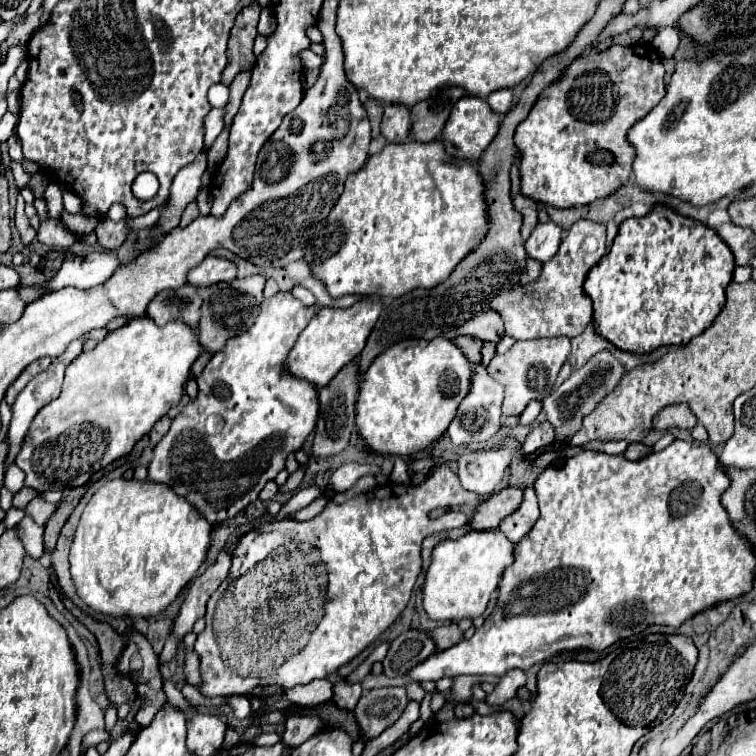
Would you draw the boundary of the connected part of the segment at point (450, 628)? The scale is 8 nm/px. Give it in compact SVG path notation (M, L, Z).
M457 623L437 627L437 629L429 631L429 635L435 639L435 643L437 643L437 651L449 649L449 647L453 647L455 643L459 643L459 641L463 639L463 633L461 633L461 629L459 629Z

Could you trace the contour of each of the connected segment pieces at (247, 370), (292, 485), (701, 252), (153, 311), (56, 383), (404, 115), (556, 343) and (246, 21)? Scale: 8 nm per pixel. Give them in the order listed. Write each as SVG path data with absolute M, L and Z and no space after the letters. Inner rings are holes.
M279 291L271 299L263 299L261 313L253 327L247 333L229 339L229 343L211 357L203 373L197 377L197 397L183 407L183 411L173 419L169 433L155 447L155 455L149 465L149 479L155 483L165 483L175 493L187 497L213 525L247 509L247 505L257 499L259 489L285 469L283 463L287 455L295 453L315 429L319 415L319 389L313 383L283 371L295 339L315 313L315 305L305 307L289 293ZM211 415L223 421L223 427L215 435L205 431L205 421Z
M299 465L299 469L295 471L295 473L291 473L289 475L289 479L285 481L285 485L279 489L281 493L285 493L285 491L293 491L293 489L297 489L299 487L299 483L301 483L301 479L303 479L303 471L305 471L305 467L303 465Z
M657 203L647 215L629 217L619 225L609 253L587 273L583 289L593 301L593 321L601 337L619 349L649 353L661 345L685 345L701 335L723 309L727 287L733 281L733 269L735 255L715 229L677 213L673 207Z
M183 285L177 291L161 291L147 305L147 315L157 323L165 325L167 321L181 319L193 329L199 323L199 307L201 297L197 295L193 285Z
M81 339L73 341L73 343L67 347L67 351L63 351L63 355L59 355L59 357L49 365L47 371L43 371L41 375L37 375L35 379L31 379L29 385L27 385L27 387L19 393L19 397L15 399L15 403L13 403L13 419L11 419L9 433L7 433L7 459L5 459L5 467L9 467L9 465L15 463L17 455L19 455L19 451L21 451L23 439L25 439L25 435L27 435L27 431L29 431L31 421L33 421L33 415L35 415L41 407L45 407L47 403L51 403L53 399L59 397L61 383L63 383L63 375L65 375L63 371L65 371L65 367L81 353L81 347L83 347L83 341L81 341Z
M399 103L385 105L381 133L387 137L389 143L401 143L409 135L409 107Z
M557 337L557 339L533 339L533 341L517 341L515 347L511 347L503 355L495 355L491 363L487 365L487 373L505 387L505 399L503 399L503 415L507 417L519 417L529 401L539 399L543 401L545 395L553 391L555 379L563 363L567 361L571 353L571 339Z
M257 3L243 7L235 19L235 25L229 35L229 47L227 47L227 67L221 75L223 85L231 85L231 81L241 73L249 71L255 63L253 55L253 41L257 35L257 21L259 21L261 7Z

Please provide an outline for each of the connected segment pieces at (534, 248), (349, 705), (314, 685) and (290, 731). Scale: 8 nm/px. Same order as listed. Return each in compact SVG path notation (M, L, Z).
M553 221L539 223L535 227L535 231L531 233L531 237L525 241L527 255L537 259L537 261L541 261L541 263L551 261L559 251L561 233L563 233L563 229Z
M345 681L337 683L335 685L335 695L333 695L333 701L337 703L337 707L341 709L347 709L347 711L353 711L357 701L361 697L361 685L355 683L355 685L349 685Z
M320 679L285 691L283 698L291 701L293 704L312 707L329 701L332 695L333 683L328 679Z
M291 715L285 721L285 733L283 733L283 741L289 747L297 747L301 743L305 743L309 737L313 737L317 731L321 731L321 719L319 717L299 717L299 715Z

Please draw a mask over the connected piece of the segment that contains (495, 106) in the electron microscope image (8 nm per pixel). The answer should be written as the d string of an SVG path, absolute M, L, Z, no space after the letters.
M499 89L499 91L491 93L487 103L491 105L493 111L507 113L511 109L511 105L513 105L513 89Z

